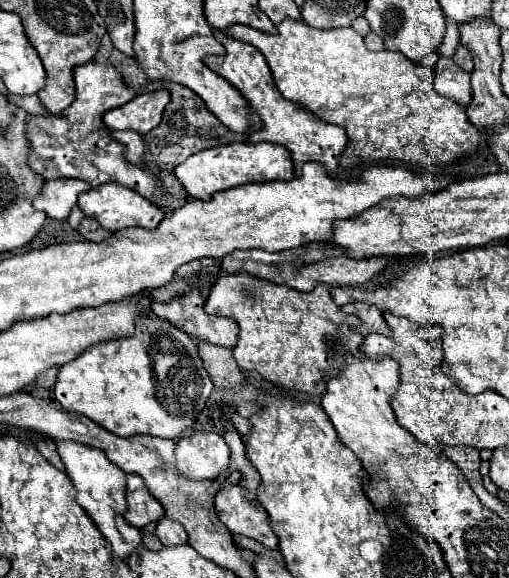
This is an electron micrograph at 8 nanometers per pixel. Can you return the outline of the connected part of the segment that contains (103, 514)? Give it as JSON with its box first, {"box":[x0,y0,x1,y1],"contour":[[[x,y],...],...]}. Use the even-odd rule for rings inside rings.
{"box":[57,440,141,560],"contour":[[[57,440],[57,452],[61,456],[61,462],[65,466],[67,476],[71,478],[77,494],[77,502],[85,508],[85,512],[93,518],[97,528],[107,536],[111,542],[113,554],[127,560],[129,554],[141,546],[141,530],[129,526],[123,520],[125,512],[125,472],[115,466],[111,460],[107,460],[105,452],[101,448],[83,446],[73,440]]]}

